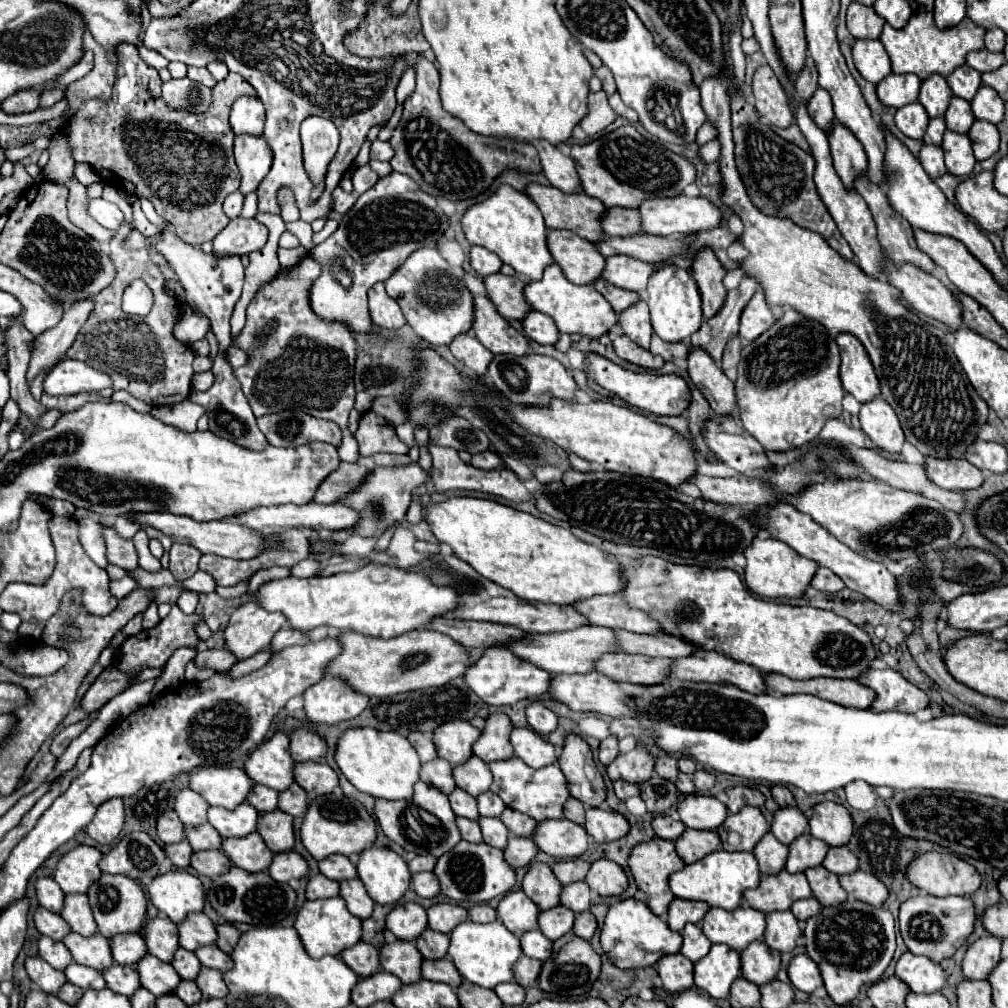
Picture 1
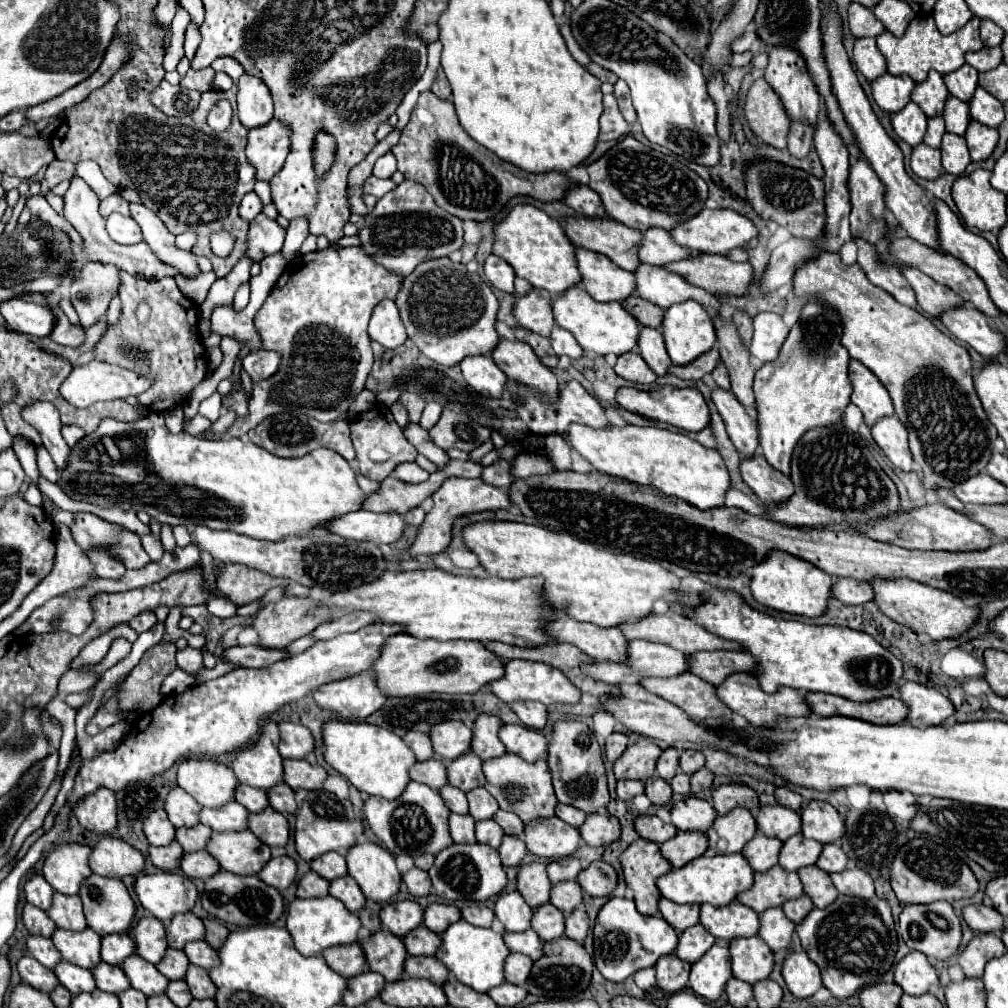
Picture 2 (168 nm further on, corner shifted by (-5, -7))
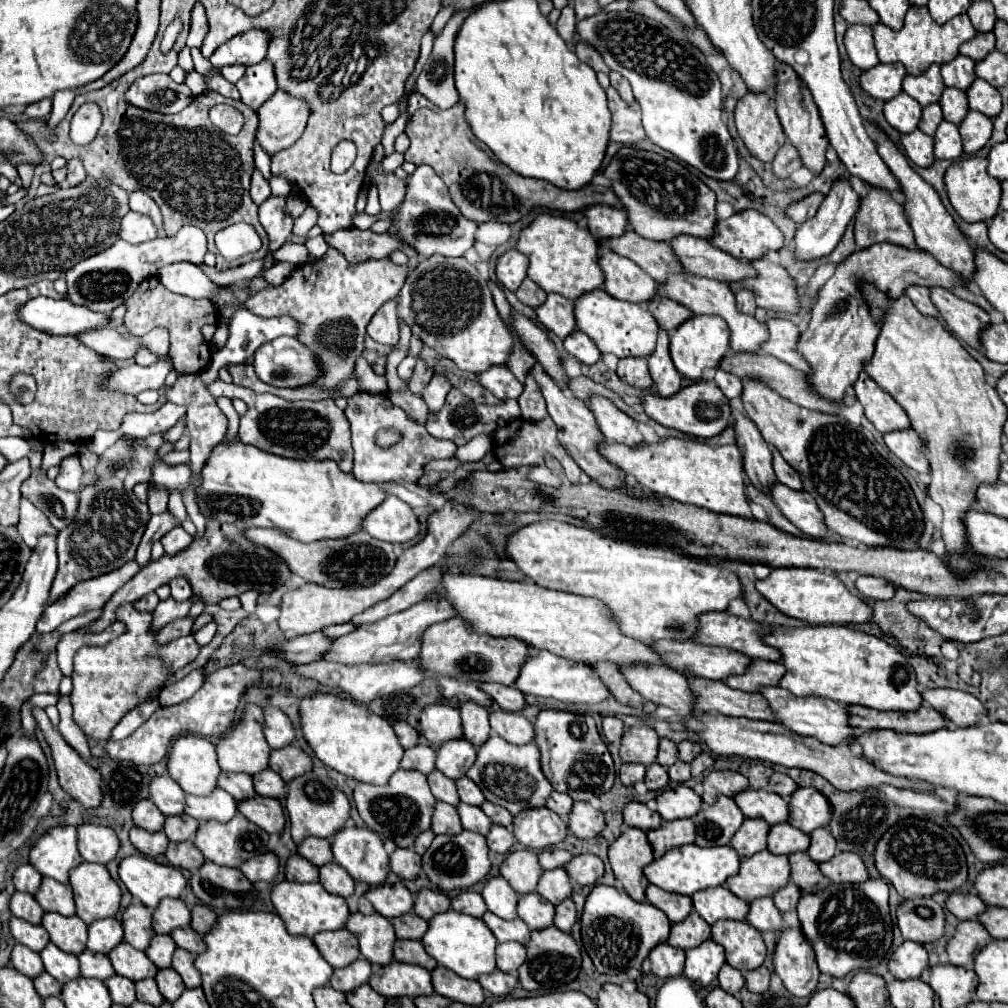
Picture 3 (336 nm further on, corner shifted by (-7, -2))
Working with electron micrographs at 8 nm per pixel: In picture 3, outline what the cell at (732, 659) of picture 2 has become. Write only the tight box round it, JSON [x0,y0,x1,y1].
[727,660,785,692]

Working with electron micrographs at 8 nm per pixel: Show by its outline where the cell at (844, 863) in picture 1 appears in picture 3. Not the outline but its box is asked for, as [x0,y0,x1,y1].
[807,828,837,864]

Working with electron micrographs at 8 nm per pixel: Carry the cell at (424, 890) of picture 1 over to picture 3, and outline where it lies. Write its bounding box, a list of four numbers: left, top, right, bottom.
[389,848,421,880]

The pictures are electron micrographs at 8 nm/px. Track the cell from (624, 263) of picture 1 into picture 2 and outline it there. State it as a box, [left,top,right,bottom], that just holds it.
[633,263,719,311]

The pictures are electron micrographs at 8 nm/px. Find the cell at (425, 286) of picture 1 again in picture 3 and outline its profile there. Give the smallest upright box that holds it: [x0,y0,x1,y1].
[399,256,513,374]

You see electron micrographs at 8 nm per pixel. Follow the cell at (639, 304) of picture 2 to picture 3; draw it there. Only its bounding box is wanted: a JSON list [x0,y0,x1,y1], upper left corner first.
[647,294,693,332]

